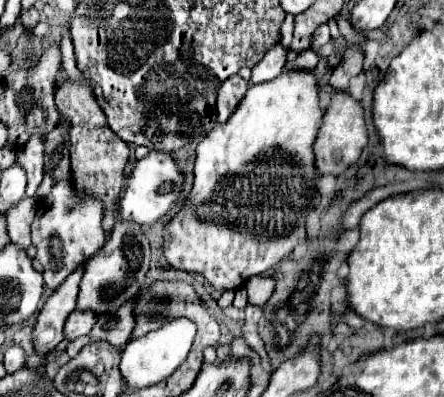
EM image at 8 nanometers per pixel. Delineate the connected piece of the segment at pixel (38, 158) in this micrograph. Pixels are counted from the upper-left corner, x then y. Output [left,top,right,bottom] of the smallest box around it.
[18,136,46,196]

